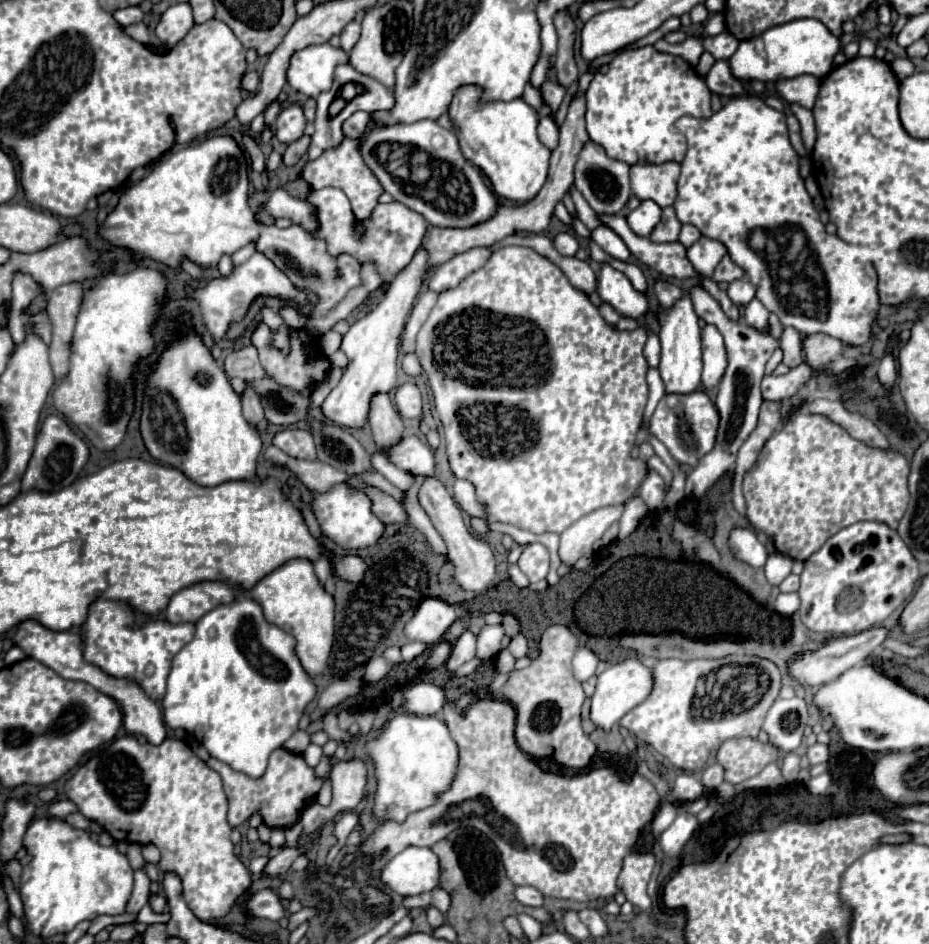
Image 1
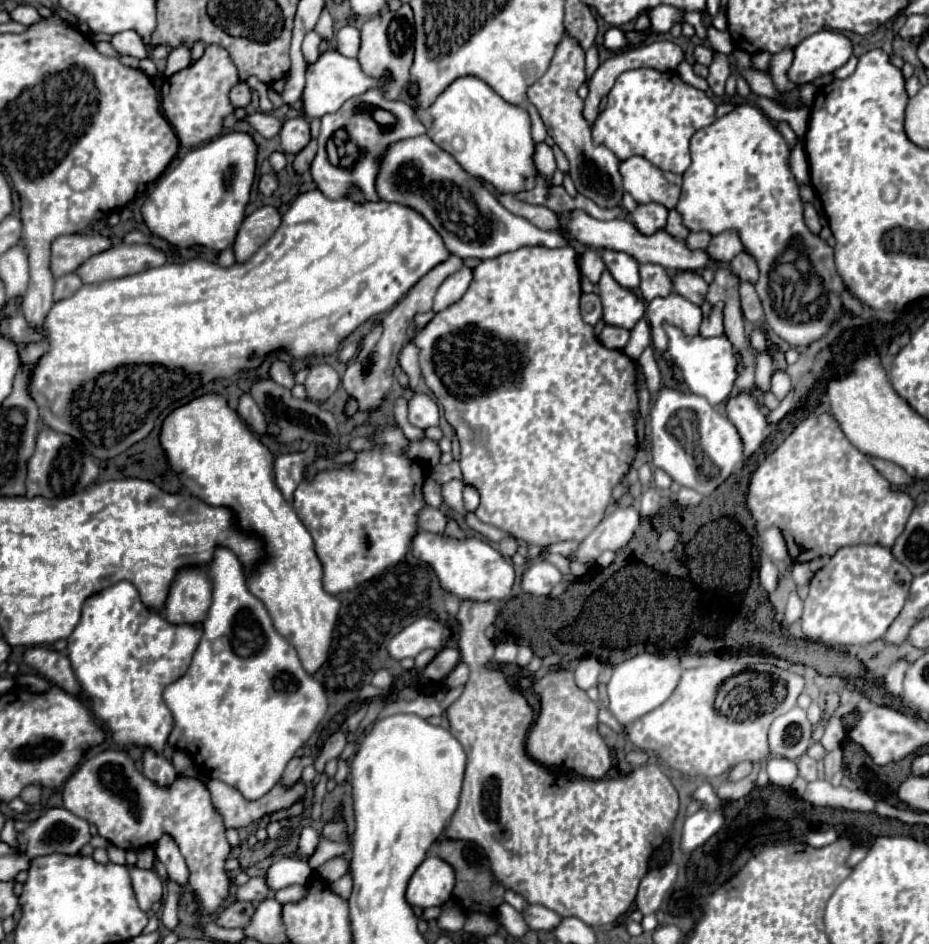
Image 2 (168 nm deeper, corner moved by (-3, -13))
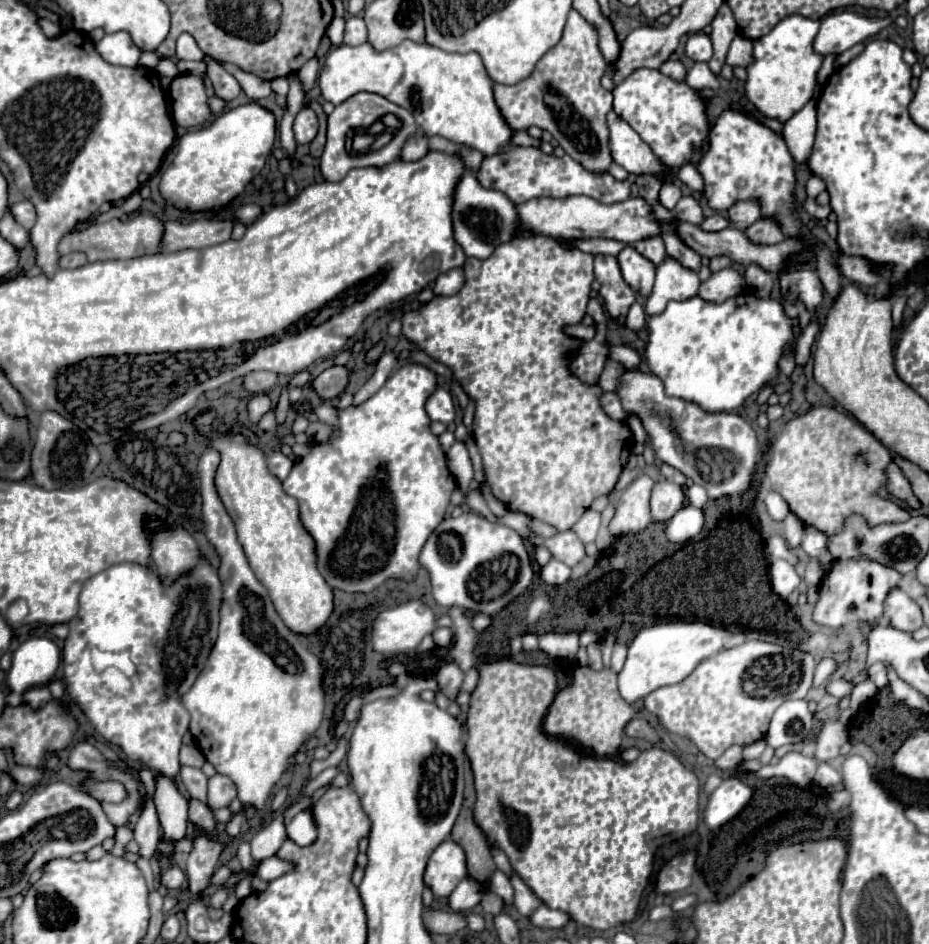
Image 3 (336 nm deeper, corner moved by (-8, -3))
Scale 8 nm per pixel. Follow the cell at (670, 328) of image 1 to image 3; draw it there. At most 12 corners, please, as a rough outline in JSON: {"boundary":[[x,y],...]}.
{"boundary":[[670,255],[656,267],[646,315],[698,293],[698,273]]}

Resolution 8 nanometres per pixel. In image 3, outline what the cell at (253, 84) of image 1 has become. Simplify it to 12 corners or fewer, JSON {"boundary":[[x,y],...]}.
{"boundary":[[208,59],[208,75],[216,97],[236,99],[240,83],[214,59]]}

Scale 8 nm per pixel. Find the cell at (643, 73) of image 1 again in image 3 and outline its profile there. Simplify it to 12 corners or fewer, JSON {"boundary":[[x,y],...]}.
{"boundary":[[638,69],[614,111],[668,167],[706,137],[706,103],[686,83]]}

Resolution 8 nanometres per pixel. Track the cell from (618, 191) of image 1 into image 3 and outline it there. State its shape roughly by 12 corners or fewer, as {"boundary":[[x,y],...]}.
{"boundary":[[572,9],[562,39],[520,83],[494,83],[510,129],[546,129],[608,171],[594,27]]}

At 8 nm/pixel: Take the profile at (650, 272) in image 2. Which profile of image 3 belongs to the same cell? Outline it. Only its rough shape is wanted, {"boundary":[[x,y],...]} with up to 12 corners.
{"boundary":[[660,235],[640,239],[634,247],[654,265],[666,257]]}

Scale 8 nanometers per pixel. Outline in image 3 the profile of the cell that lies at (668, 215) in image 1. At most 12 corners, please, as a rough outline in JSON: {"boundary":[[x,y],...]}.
{"boundary":[[690,195],[678,201],[674,215],[684,223],[700,225],[704,211]]}

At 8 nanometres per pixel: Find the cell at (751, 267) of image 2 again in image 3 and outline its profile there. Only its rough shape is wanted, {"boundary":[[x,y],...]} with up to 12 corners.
{"boundary":[[758,219],[746,229],[754,243],[780,243],[782,229],[772,219]]}

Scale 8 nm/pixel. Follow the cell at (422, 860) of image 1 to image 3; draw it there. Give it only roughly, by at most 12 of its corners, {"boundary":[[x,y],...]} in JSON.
{"boundary":[[446,839],[430,855],[424,883],[448,897],[466,875],[464,849]]}

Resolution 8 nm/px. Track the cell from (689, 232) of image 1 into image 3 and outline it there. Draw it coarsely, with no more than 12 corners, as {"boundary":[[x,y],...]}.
{"boundary":[[716,213],[706,217],[700,227],[704,231],[720,231],[730,225]]}

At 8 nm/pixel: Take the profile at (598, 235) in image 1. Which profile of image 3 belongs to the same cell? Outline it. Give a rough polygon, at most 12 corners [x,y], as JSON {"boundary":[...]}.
{"boundary":[[632,245],[618,255],[626,283],[642,297],[652,293],[654,263]]}

